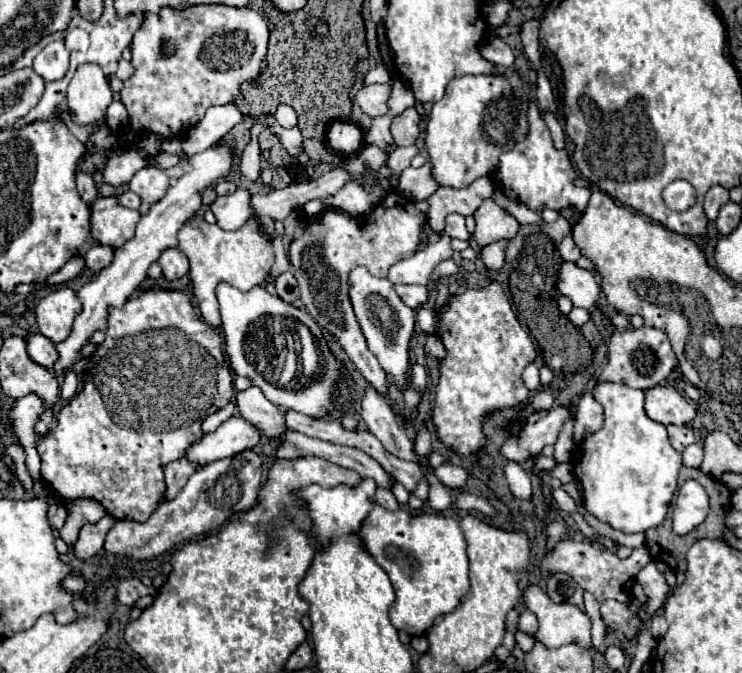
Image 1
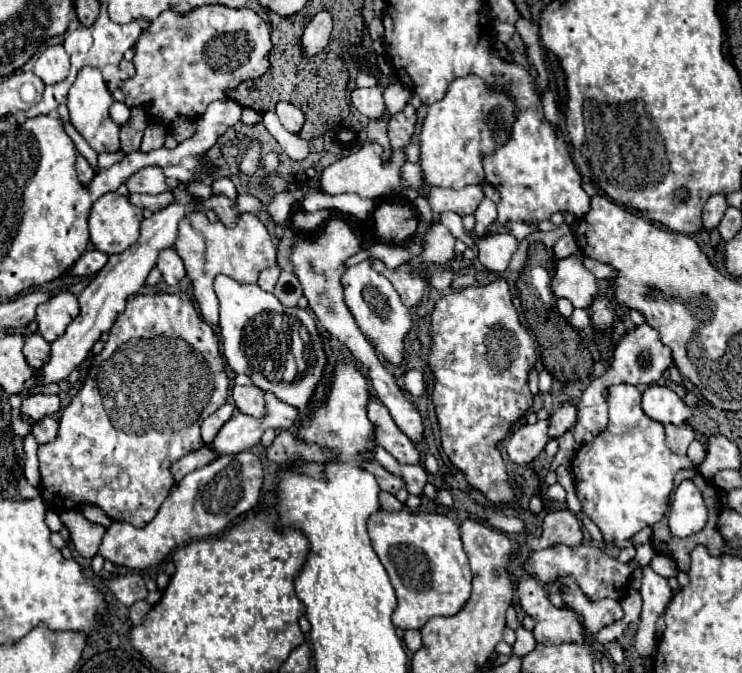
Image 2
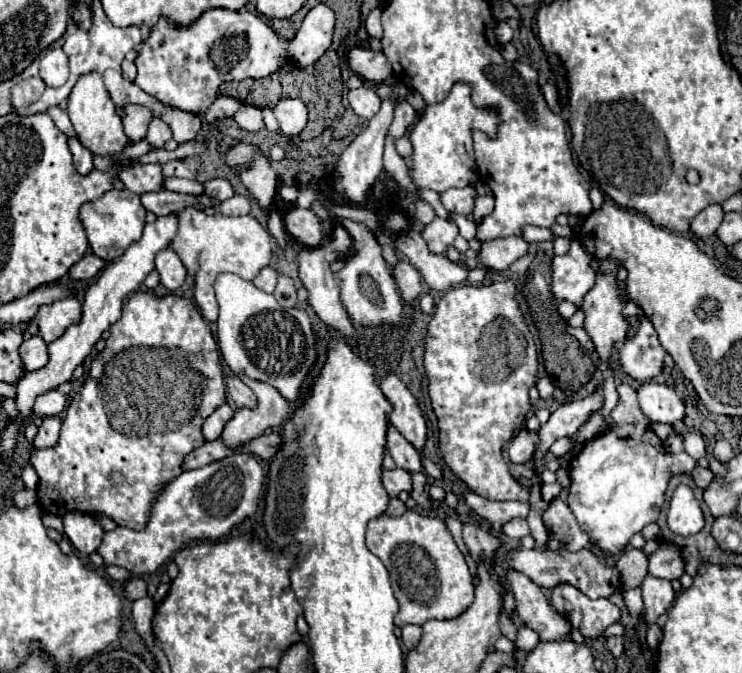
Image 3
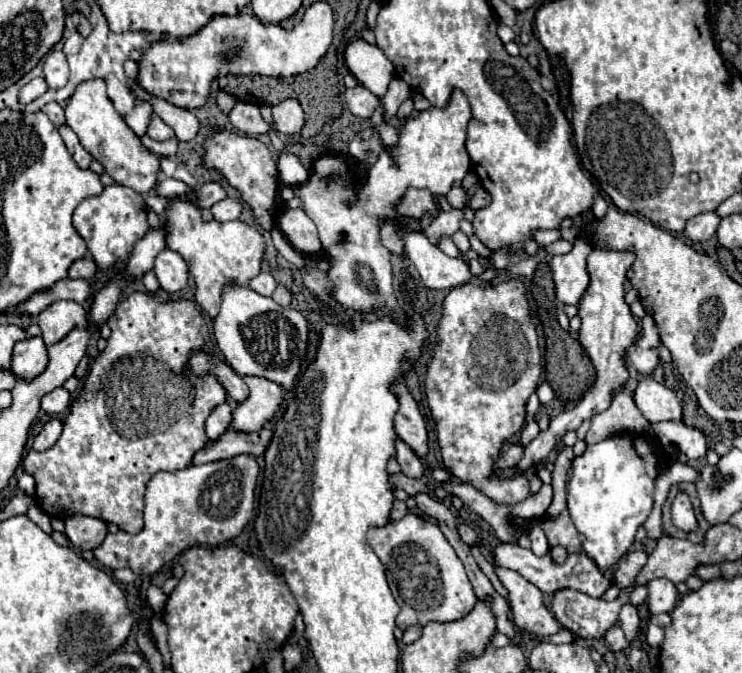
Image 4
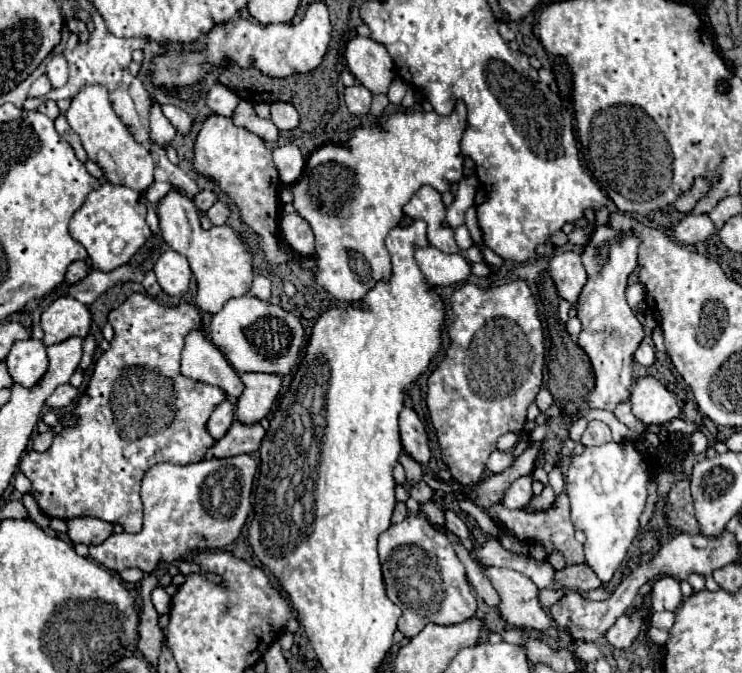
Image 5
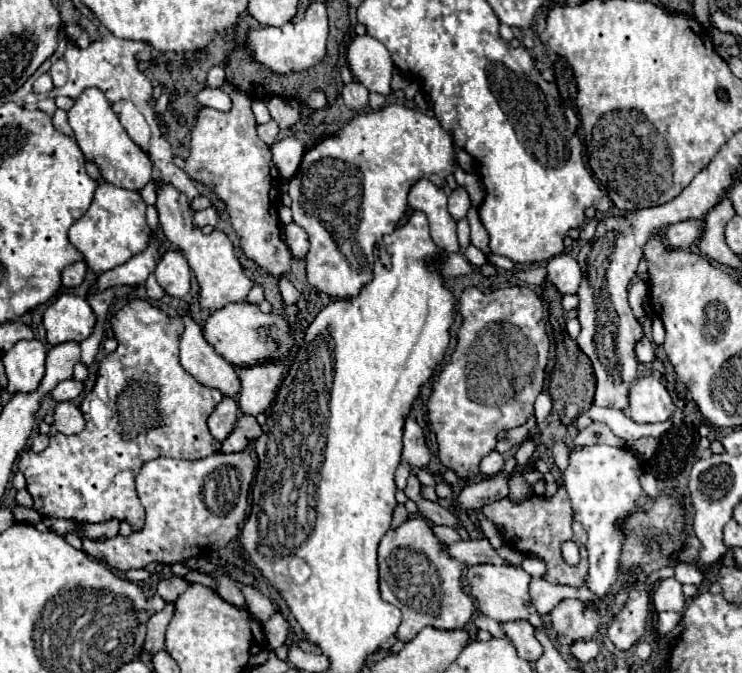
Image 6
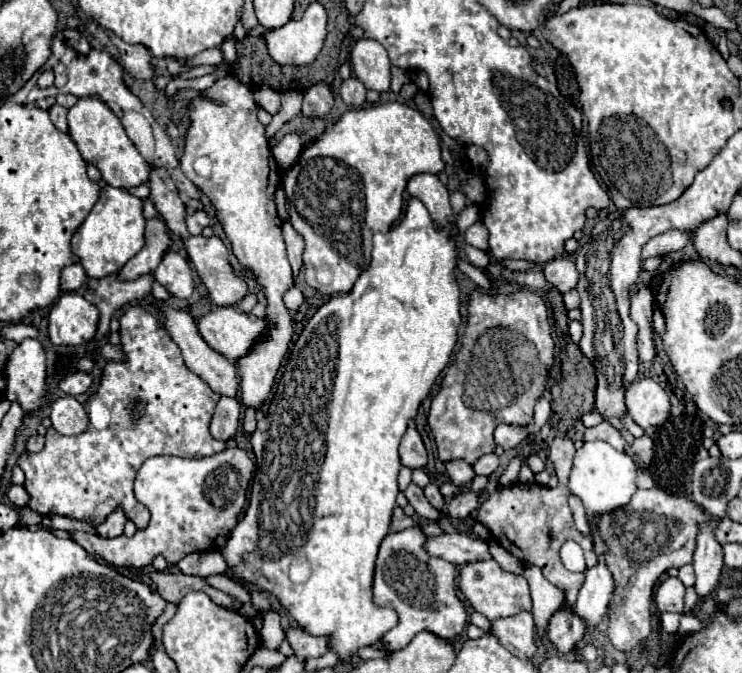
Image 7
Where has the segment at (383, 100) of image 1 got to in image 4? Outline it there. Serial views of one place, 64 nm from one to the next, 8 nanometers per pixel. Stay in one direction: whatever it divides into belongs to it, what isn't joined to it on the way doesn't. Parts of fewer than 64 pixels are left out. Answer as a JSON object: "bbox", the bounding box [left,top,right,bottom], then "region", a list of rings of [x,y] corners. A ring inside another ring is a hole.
{"bbox":[346,84,380,118],"region":[[[358,84],[356,88],[348,88],[346,90],[346,104],[350,108],[350,112],[358,118],[370,118],[378,104],[380,104],[380,98],[374,96],[366,86]]]}

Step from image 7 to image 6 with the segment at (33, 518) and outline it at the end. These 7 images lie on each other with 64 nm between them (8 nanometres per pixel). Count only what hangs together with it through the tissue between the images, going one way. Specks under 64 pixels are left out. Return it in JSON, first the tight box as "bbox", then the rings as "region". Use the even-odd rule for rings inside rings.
{"bbox":[12,506,42,524],"region":[[[14,506],[12,508],[12,514],[14,514],[14,520],[16,522],[28,522],[28,524],[32,522],[32,524],[38,524],[42,520],[42,516],[36,510],[24,508],[24,506]]]}

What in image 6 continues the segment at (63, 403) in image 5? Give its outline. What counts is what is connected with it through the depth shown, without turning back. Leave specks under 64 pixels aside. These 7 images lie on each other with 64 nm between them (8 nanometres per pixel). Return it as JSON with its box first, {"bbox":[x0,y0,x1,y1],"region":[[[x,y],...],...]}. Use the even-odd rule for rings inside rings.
{"bbox":[52,380,84,402],"region":[[[64,380],[60,382],[54,390],[52,390],[52,400],[56,402],[68,402],[68,400],[74,400],[80,392],[82,392],[84,384],[82,382],[76,382],[76,380]]]}

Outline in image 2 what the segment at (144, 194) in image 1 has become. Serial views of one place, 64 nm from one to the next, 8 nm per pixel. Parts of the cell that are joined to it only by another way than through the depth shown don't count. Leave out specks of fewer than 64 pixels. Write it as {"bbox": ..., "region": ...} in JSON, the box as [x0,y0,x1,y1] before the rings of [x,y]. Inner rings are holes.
{"bbox":[126,166,170,194],"region":[[[146,166],[138,170],[126,182],[126,186],[128,186],[128,192],[140,192],[140,194],[162,194],[170,190],[162,168],[156,168],[156,166]]]}

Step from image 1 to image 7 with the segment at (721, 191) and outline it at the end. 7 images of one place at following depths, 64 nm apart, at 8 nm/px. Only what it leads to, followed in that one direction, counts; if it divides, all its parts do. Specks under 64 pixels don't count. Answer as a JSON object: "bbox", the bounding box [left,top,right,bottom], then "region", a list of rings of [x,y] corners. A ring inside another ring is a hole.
{"bbox":[642,230,692,260],"region":[[[668,230],[662,236],[656,236],[654,240],[650,240],[644,248],[642,248],[642,260],[646,258],[654,258],[654,256],[662,256],[668,252],[676,252],[682,250],[692,238],[692,232],[682,232],[682,230]]]}

